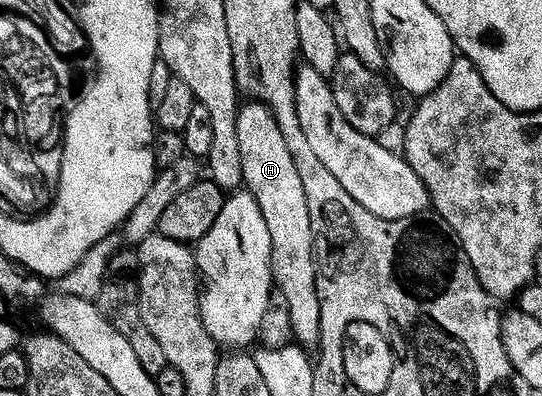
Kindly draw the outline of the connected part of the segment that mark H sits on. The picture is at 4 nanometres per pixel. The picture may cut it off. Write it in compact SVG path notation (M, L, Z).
M254 99L246 103L248 105L243 103L238 106L236 115L242 184L246 192L257 199L257 207L261 207L265 227L269 227L271 276L278 292L285 295L293 338L304 347L315 347L319 344L321 311L315 290L316 254L313 252L313 234L305 187L301 187L301 175L297 175L297 167L293 163L292 146L285 143L281 127L277 127L277 119L273 119L271 110L263 102Z

